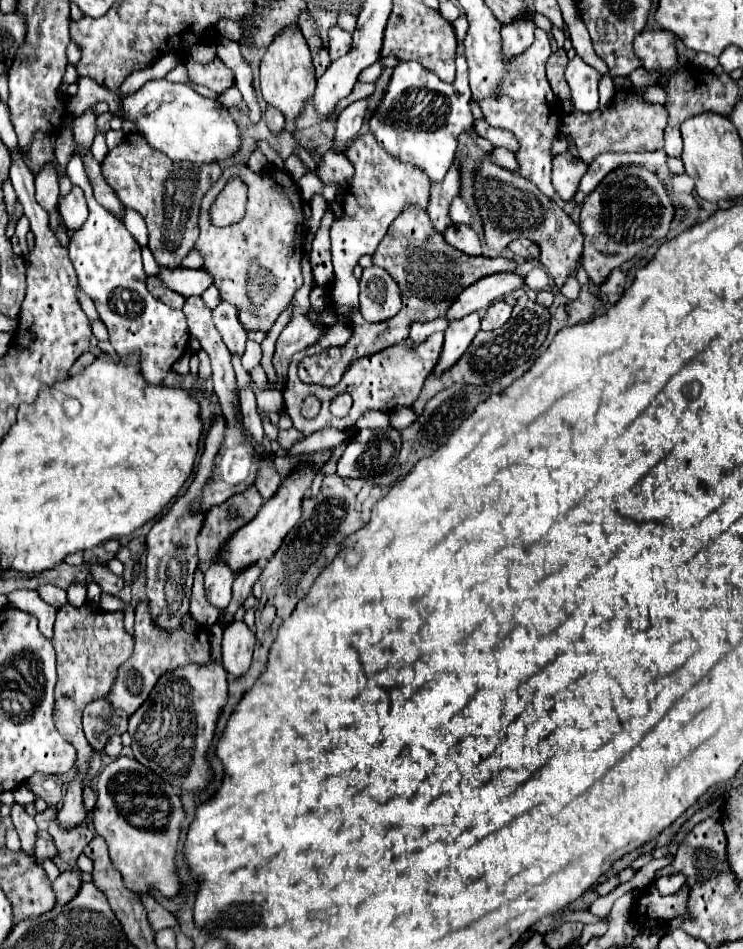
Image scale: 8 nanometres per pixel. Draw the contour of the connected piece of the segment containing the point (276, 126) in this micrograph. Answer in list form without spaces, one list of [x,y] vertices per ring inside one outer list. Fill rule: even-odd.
[[[267,106],[267,108],[265,108],[265,112],[263,112],[263,118],[265,118],[267,126],[269,126],[273,132],[279,132],[279,130],[283,130],[285,116],[283,116],[279,110],[275,110],[273,106]]]

